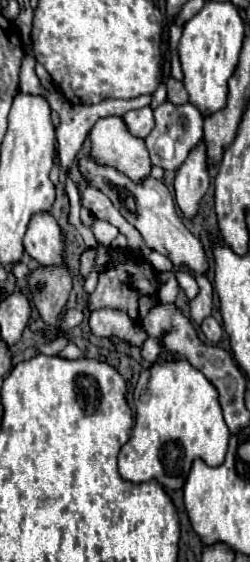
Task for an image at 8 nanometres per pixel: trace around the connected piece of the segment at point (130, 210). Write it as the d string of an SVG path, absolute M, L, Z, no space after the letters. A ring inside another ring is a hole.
M91 157L81 159L79 161L79 169L81 169L83 177L87 177L91 181L93 187L97 185L97 189L103 191L111 199L115 209L143 235L145 243L153 251L159 251L161 255L169 257L171 263L177 265L177 267L179 265L181 267L189 267L193 273L207 275L207 271L209 271L207 253L205 253L201 241L177 217L175 205L173 205L173 197L171 197L169 189L161 181L149 177L149 179L145 179L145 183L137 185L129 177L125 177L123 173L115 171L113 167L99 167ZM95 177L97 177L97 183L95 183Z

